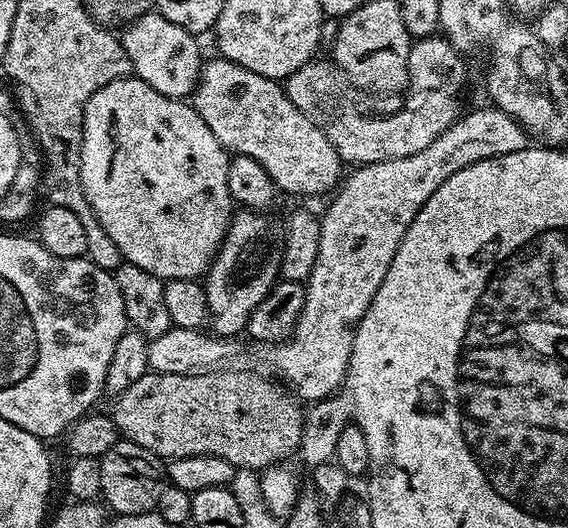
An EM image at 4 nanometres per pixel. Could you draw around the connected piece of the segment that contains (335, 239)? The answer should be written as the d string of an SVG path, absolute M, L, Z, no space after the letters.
M485 104L481 110L472 110L468 115L460 116L452 125L444 132L439 134L434 141L426 148L422 148L422 152L418 152L414 156L402 156L394 160L386 160L385 162L375 162L369 166L355 167L351 172L352 175L343 179L342 185L335 191L332 203L328 206L328 211L322 214L320 218L320 239L318 240L318 260L314 260L314 272L310 272L307 283L304 287L304 307L298 316L298 324L294 328L294 332L285 340L285 342L277 342L271 347L272 350L268 354L268 358L272 361L272 366L276 369L275 377L283 380L294 391L297 398L308 404L315 404L331 398L333 394L339 391L344 385L344 377L348 371L350 364L350 352L354 348L354 336L356 335L356 325L362 320L362 316L366 312L366 308L370 304L370 300L374 300L374 292L378 292L378 288L382 284L382 280L386 280L386 272L390 268L390 260L394 260L394 252L398 252L398 244L402 244L402 236L406 232L406 228L410 228L410 224L414 220L414 216L418 216L418 212L426 204L426 200L430 200L430 196L434 196L434 192L438 192L438 188L446 180L450 180L450 176L454 176L454 172L458 172L462 168L466 168L470 164L478 164L478 160L490 160L494 156L510 156L510 152L522 152L529 149L530 139L528 133L516 123L515 118L511 118L506 112L502 112L498 107Z

